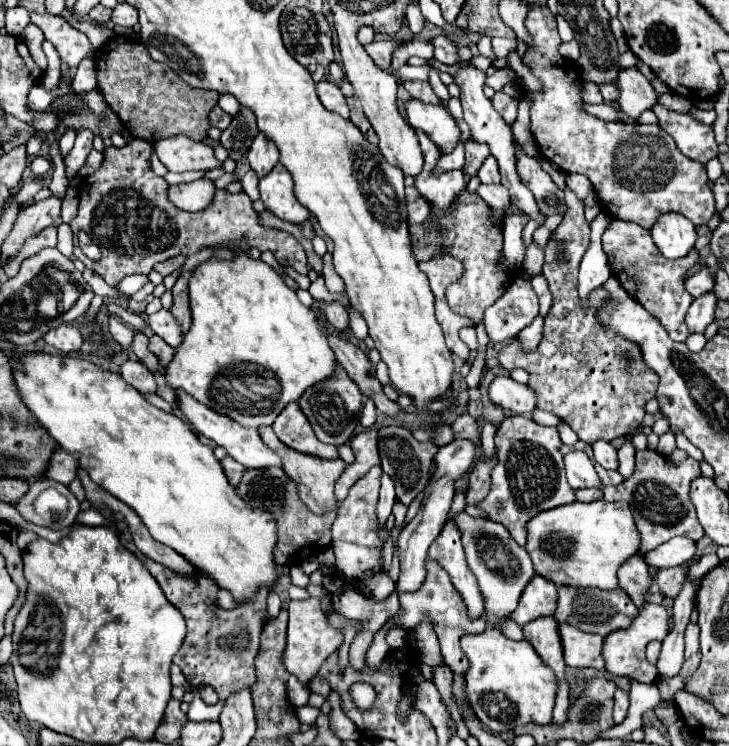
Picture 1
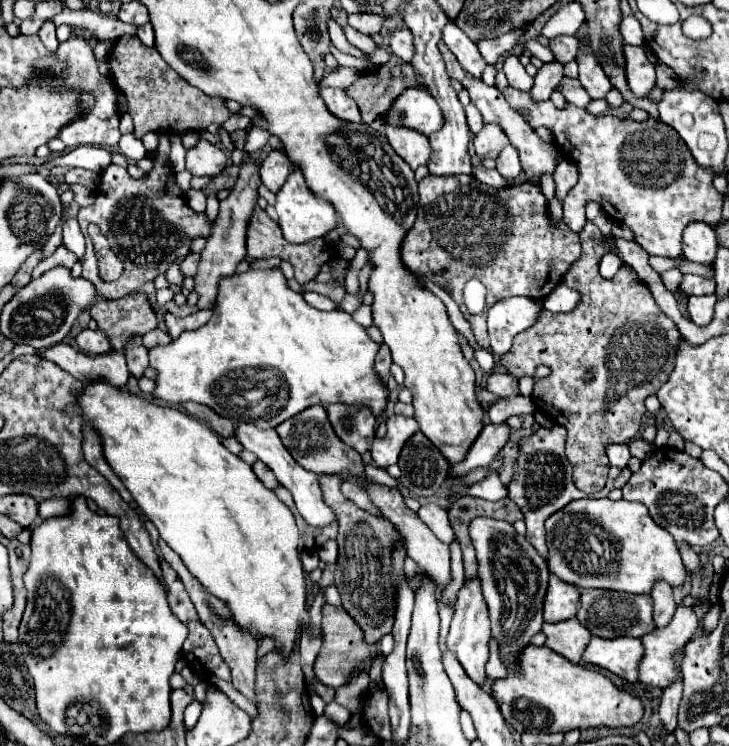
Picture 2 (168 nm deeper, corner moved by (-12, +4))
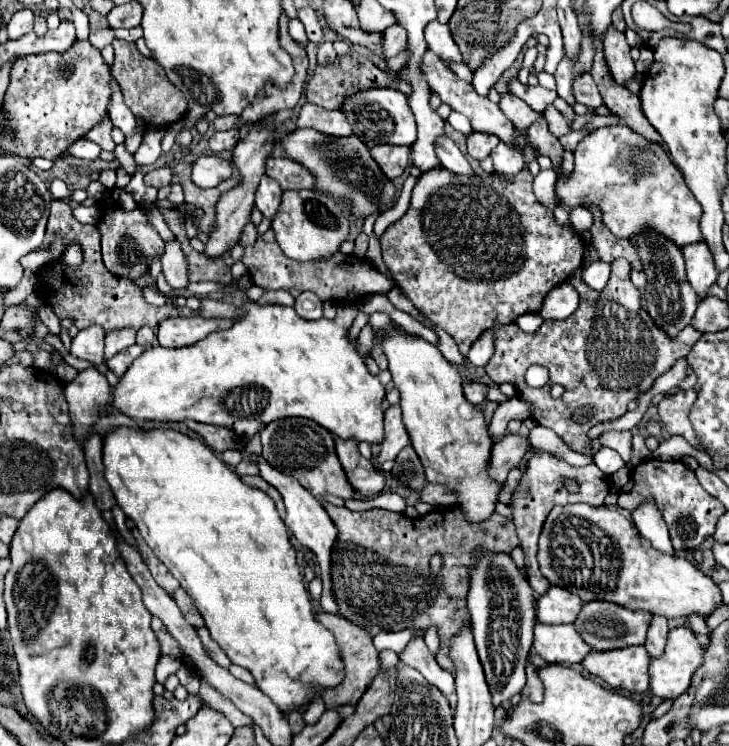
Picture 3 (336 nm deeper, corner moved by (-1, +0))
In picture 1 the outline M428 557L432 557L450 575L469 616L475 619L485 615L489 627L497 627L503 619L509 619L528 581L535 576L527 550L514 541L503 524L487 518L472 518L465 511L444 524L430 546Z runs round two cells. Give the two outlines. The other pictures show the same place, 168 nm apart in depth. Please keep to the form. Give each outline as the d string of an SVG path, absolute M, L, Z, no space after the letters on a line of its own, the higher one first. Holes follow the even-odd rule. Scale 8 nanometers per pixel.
M465 511L456 514L453 520L462 532L468 567L480 585L486 623L489 627L497 627L503 619L509 619L511 612L515 612L524 588L527 588L528 581L535 576L532 559L525 547L514 541L503 524L488 521L487 518L472 518Z
M448 520L436 540L430 546L428 557L438 562L450 575L452 584L460 592L472 619L485 613L484 599L481 597L480 585L476 576L468 567L465 551L462 545L462 532L454 520Z

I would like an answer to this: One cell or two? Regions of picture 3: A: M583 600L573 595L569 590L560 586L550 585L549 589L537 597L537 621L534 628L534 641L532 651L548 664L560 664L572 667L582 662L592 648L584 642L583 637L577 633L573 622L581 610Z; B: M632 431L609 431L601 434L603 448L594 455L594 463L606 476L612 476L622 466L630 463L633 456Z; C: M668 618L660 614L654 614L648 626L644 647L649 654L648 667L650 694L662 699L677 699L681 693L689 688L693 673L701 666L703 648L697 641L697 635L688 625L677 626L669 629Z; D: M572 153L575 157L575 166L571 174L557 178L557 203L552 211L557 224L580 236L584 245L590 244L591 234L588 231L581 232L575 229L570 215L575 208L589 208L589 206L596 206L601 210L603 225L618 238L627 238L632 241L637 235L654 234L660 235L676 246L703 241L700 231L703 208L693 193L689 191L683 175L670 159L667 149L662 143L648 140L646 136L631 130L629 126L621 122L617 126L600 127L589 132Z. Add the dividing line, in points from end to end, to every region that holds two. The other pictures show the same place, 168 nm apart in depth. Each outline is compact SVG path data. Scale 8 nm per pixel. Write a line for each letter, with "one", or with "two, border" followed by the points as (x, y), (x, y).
A: two, border (538, 623), (555, 624), (572, 623)
B: two, border (603, 447), (607, 446), (615, 450), (627, 463)
C: two, border (670, 629), (666, 633), (661, 654), (650, 657)
D: one

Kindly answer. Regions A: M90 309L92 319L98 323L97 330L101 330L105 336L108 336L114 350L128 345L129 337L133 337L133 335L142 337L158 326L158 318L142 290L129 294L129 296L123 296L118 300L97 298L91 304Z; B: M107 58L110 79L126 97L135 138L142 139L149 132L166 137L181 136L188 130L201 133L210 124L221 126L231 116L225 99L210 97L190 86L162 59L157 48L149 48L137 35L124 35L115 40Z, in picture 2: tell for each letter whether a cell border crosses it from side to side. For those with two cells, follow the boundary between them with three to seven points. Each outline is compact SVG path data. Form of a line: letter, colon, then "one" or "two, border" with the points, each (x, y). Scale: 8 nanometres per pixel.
A: one
B: one

